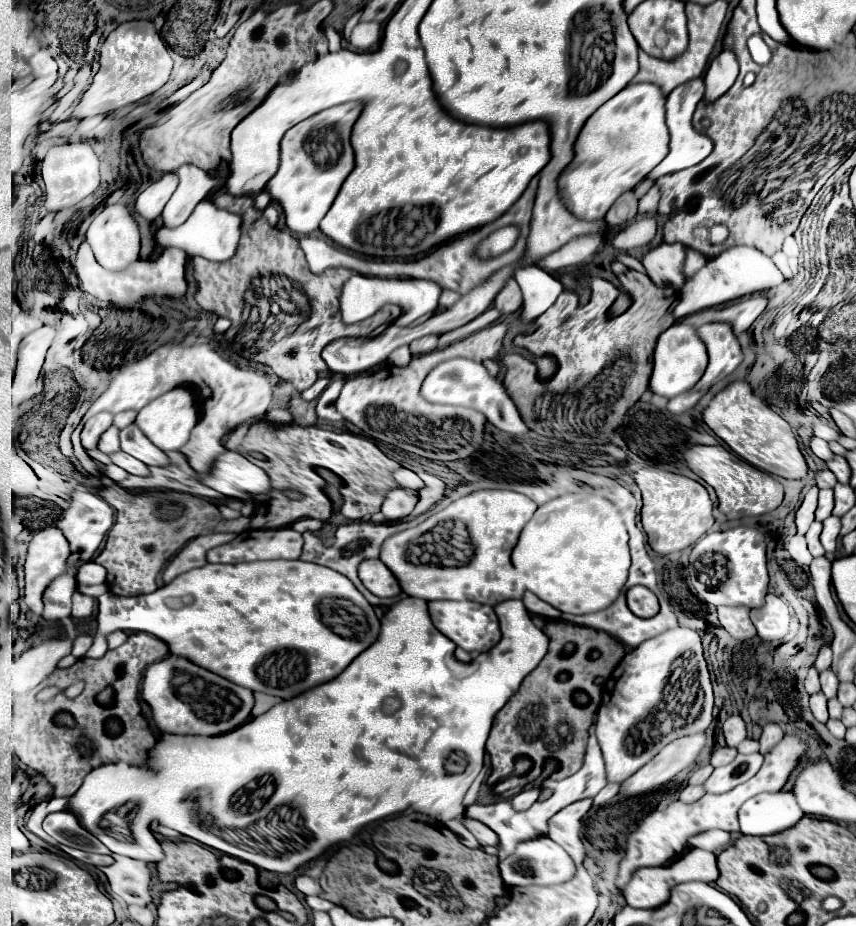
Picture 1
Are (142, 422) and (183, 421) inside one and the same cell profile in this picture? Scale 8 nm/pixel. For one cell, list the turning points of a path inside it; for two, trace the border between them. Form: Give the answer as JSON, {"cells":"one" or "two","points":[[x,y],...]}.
{"cells":"one","points":[[164,420]]}

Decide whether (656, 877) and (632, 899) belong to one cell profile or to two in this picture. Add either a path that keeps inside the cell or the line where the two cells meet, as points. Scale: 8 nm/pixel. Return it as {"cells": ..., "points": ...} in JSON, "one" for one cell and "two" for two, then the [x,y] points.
{"cells":"one","points":[[652,892],[636,892]]}

